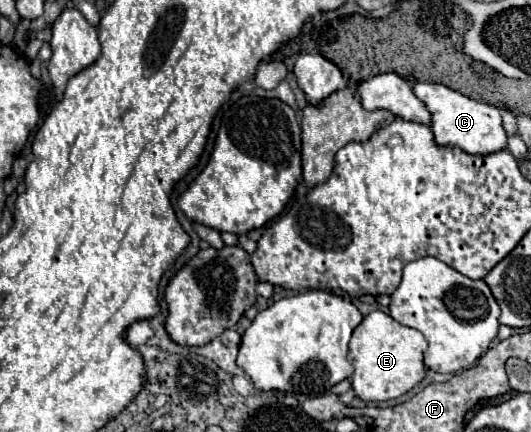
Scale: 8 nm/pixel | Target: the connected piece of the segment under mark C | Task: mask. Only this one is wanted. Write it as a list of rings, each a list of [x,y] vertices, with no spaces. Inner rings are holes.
[[[413,84],[413,92],[419,100],[423,100],[433,114],[431,130],[435,134],[437,144],[441,146],[459,146],[467,154],[493,154],[507,148],[507,134],[501,122],[501,110],[493,104],[471,100],[443,84]]]

